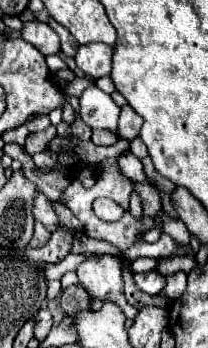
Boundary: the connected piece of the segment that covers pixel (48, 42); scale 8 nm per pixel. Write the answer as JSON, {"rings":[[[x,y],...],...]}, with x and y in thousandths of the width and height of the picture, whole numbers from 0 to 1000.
{"rings":[[[130,63],[101,86],[101,109],[149,121],[168,138],[188,138],[216,161],[226,155],[274,155],[293,144],[284,103],[236,80],[216,63]]]}

